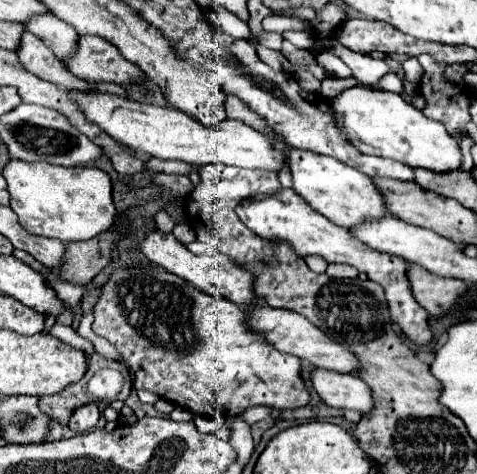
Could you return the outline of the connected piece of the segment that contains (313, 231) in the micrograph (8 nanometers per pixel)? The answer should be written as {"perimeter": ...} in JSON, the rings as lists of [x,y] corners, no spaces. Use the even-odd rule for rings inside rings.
{"perimeter":[[[280,189],[272,193],[272,197],[258,193],[256,197],[242,199],[242,203],[236,207],[236,215],[258,237],[266,241],[274,241],[274,243],[288,243],[296,251],[298,257],[320,255],[328,263],[348,263],[348,265],[354,265],[358,271],[368,273],[372,281],[384,287],[392,321],[400,325],[404,335],[416,347],[426,347],[430,343],[432,333],[428,329],[428,313],[410,295],[410,287],[406,283],[406,261],[394,255],[370,249],[362,243],[356,243],[354,237],[346,229],[330,223],[324,215],[314,213],[314,209],[308,203],[304,203],[304,199],[300,199],[292,189]]]}

